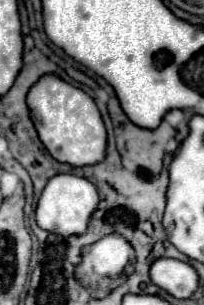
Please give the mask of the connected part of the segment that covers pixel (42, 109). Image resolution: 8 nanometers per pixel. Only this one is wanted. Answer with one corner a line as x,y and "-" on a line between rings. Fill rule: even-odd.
44,74
36,84
30,86
26,104
30,108
30,118
36,126
36,132
52,158
70,166
96,164
104,158
106,128
94,100
84,90
68,84
54,74

